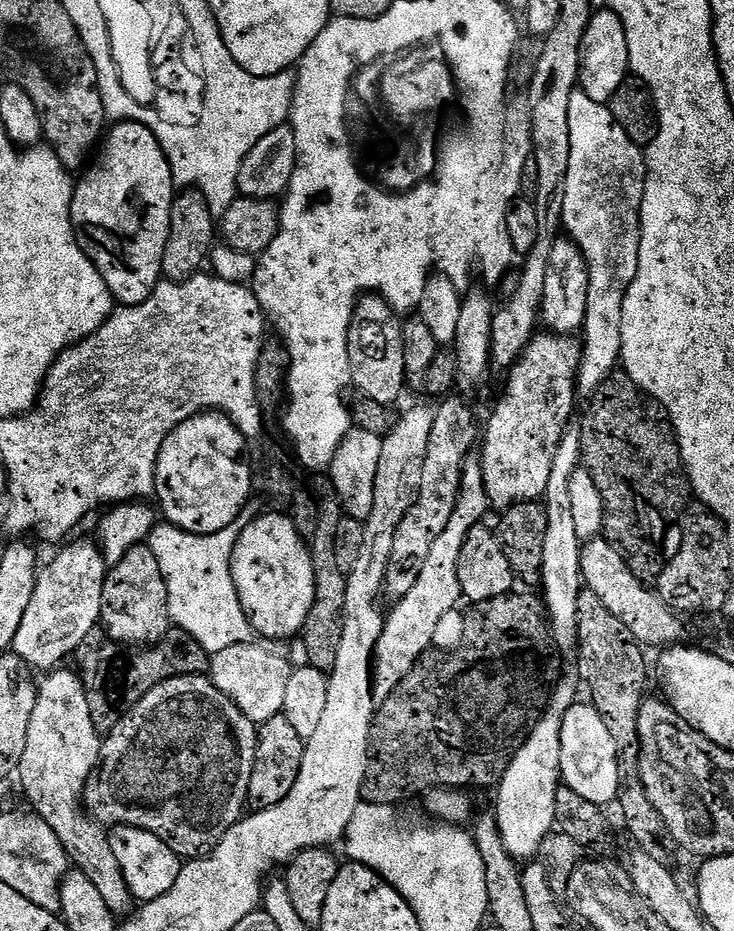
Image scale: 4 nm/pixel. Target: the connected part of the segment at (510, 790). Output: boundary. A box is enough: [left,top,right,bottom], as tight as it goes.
[494,683,577,862]

